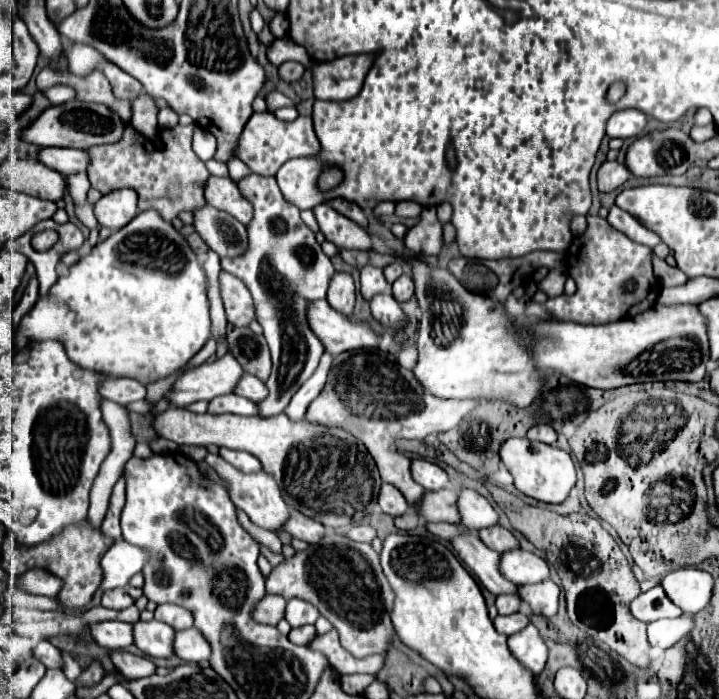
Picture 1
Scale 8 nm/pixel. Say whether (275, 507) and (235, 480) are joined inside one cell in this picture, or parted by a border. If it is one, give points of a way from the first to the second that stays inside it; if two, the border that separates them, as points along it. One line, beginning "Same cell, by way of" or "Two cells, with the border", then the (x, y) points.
Same cell, by way of (260, 511), (239, 502)

